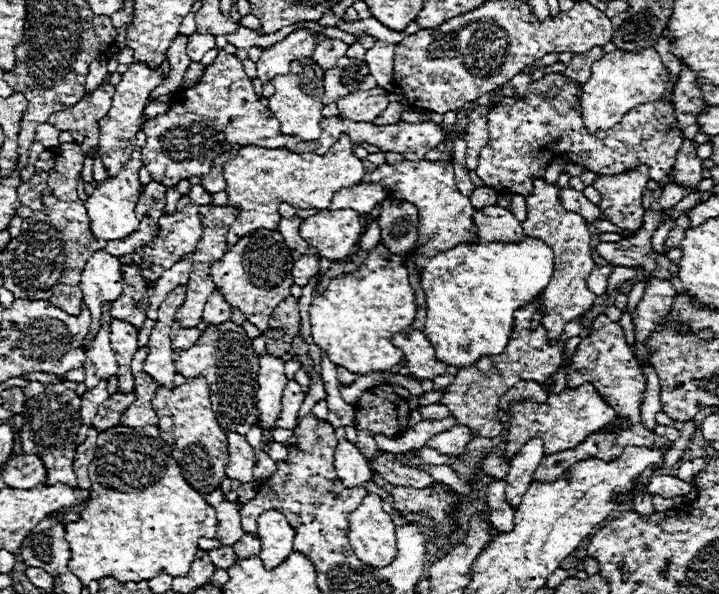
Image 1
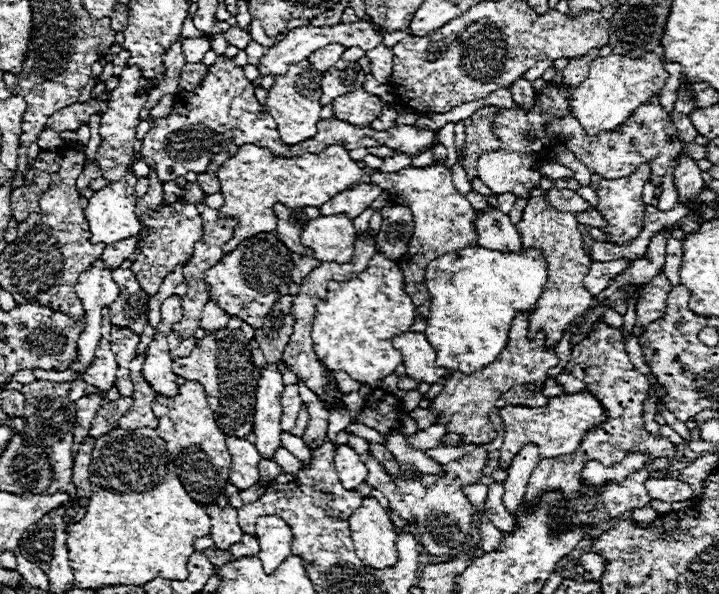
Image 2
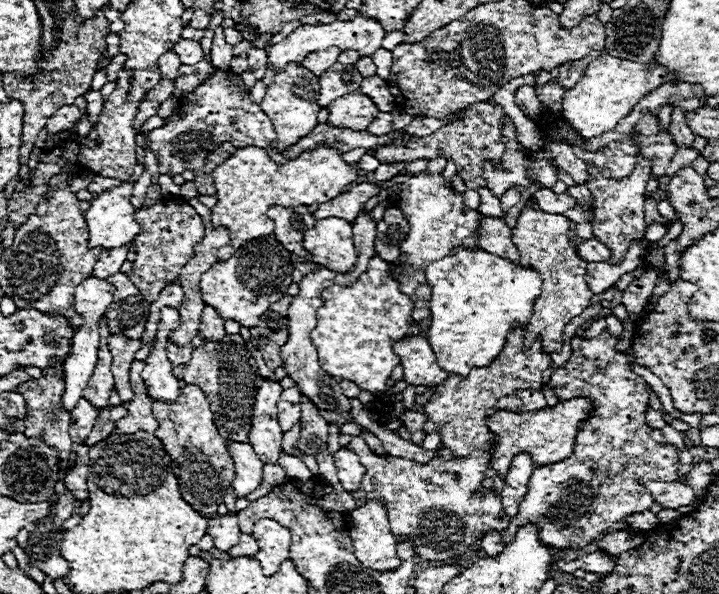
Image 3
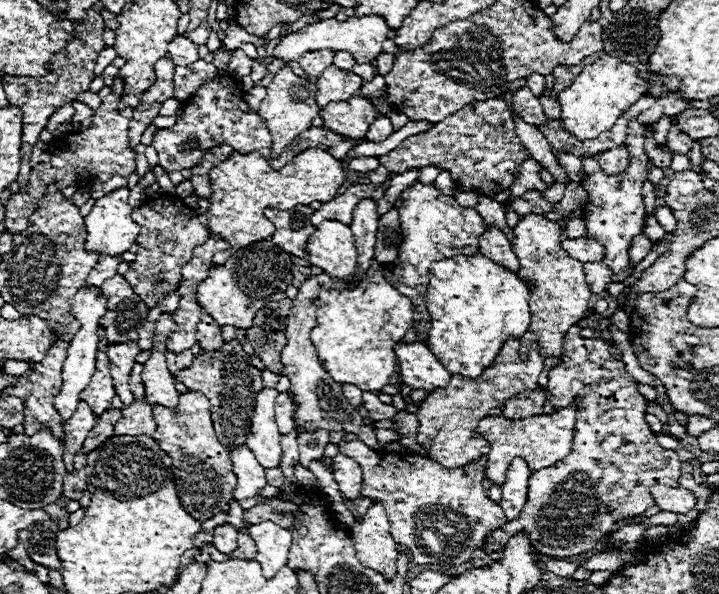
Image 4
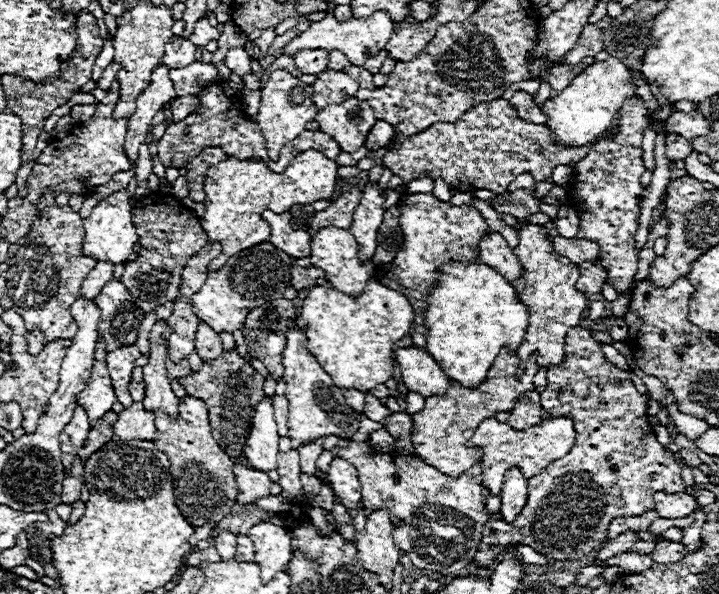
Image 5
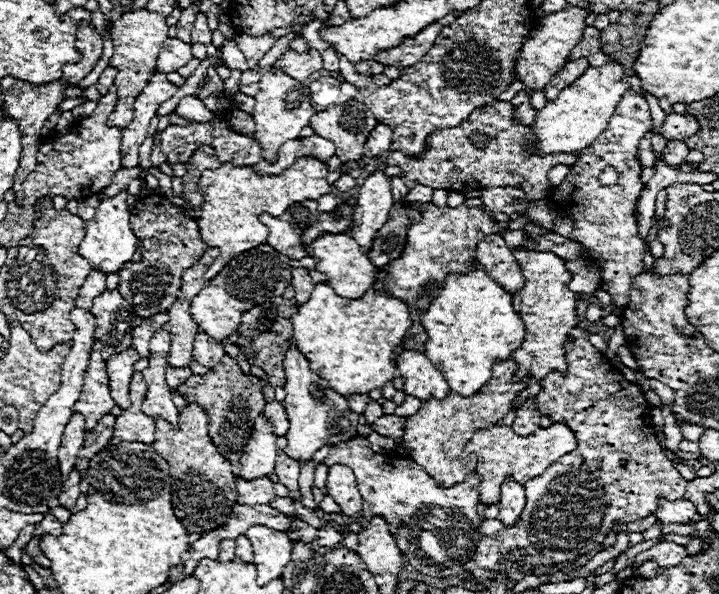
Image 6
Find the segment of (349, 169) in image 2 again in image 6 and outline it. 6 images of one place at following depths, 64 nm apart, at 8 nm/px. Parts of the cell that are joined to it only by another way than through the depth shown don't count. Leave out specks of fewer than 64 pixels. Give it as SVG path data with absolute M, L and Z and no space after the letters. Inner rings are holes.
M298 158L286 172L280 176L266 176L258 178L252 168L222 164L216 170L206 170L198 186L202 190L202 210L196 218L196 224L200 228L200 238L206 242L208 248L218 248L220 256L212 264L212 278L238 254L252 250L266 242L268 230L264 224L258 222L260 214L280 216L290 204L302 202L302 200L318 200L322 194L330 192L330 184L326 182L328 170L324 162L316 158Z

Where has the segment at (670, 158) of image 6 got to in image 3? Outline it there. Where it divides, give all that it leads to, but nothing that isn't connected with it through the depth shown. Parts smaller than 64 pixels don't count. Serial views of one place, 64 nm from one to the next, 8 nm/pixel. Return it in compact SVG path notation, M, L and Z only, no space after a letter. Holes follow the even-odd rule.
M678 108L674 110L668 132L674 144L678 144L678 148L690 148L694 142L694 134L690 132L690 128L686 128L686 122L684 122L684 110L678 110Z

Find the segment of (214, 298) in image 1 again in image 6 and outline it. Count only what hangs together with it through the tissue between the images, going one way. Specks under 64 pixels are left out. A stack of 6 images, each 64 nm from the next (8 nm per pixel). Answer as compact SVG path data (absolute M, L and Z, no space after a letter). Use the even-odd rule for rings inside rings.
M198 332L196 334L196 340L194 340L194 360L204 366L204 368L214 368L216 364L220 364L224 356L224 348L222 344L210 340L204 332Z

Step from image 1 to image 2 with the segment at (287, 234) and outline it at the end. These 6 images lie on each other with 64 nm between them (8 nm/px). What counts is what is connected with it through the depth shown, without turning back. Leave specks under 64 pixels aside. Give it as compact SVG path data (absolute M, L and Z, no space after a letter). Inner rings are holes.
M276 204L276 206L274 206L274 214L276 214L276 218L278 218L278 226L276 226L276 236L278 236L278 240L282 240L282 244L284 244L288 250L292 250L292 252L296 252L296 254L300 254L300 256L312 256L310 248L302 246L302 242L300 242L302 222L298 220L296 210L286 208L286 206L282 206L282 204Z

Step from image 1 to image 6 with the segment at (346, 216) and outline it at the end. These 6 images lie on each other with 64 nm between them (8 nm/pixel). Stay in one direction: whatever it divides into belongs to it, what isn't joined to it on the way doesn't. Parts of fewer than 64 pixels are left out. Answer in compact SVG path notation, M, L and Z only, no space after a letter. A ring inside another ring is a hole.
M324 234L312 244L312 256L316 260L316 270L328 276L328 286L338 292L338 296L346 298L362 298L376 280L378 268L368 260L368 256L360 250L360 246L346 234Z

